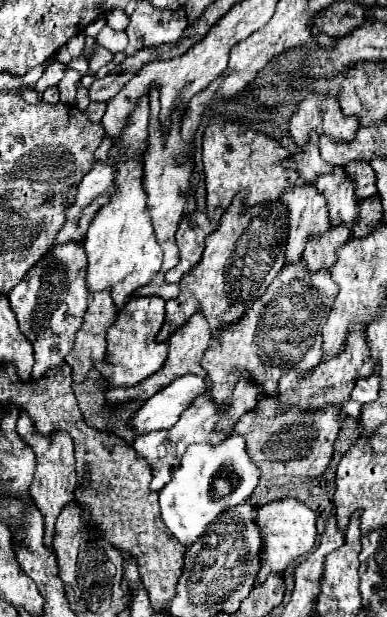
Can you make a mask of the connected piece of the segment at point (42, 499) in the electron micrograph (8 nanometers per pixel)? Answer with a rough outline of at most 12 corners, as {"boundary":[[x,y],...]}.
{"boundary":[[21,412],[17,432],[33,448],[29,488],[43,514],[45,544],[77,488],[73,440],[41,436]]}

